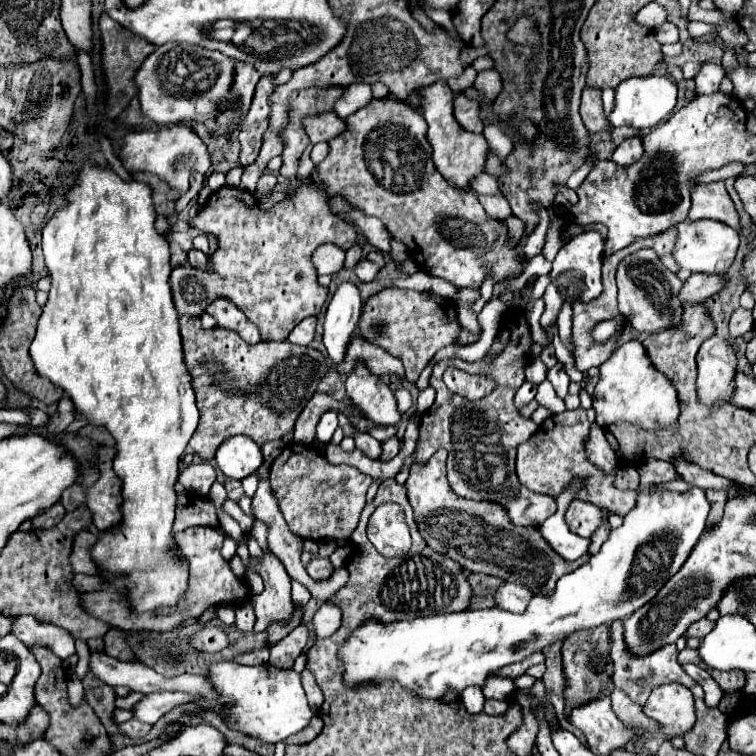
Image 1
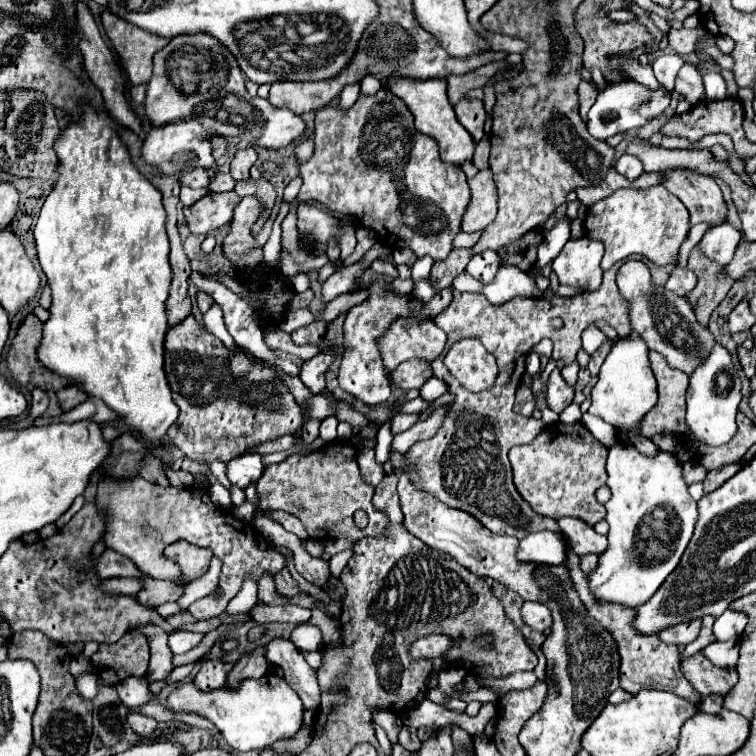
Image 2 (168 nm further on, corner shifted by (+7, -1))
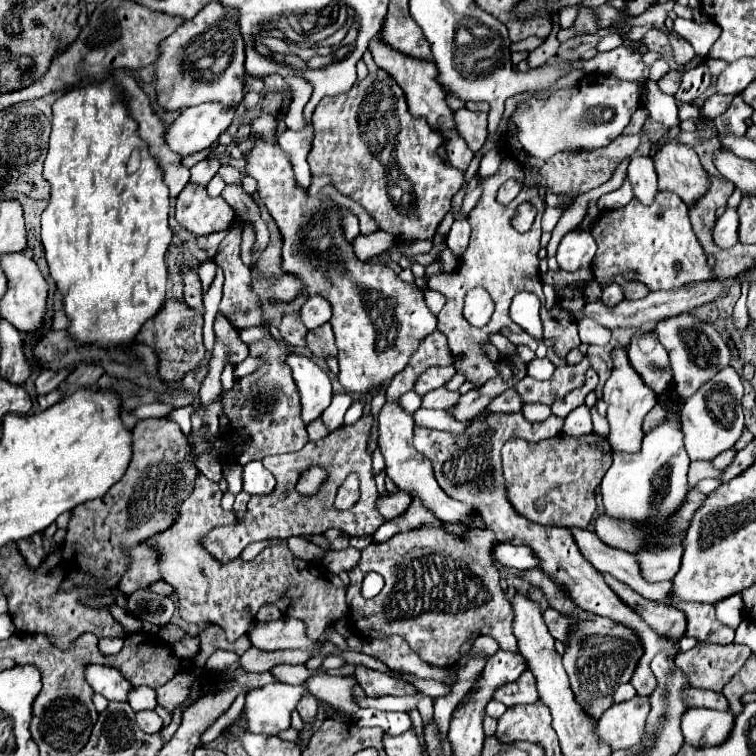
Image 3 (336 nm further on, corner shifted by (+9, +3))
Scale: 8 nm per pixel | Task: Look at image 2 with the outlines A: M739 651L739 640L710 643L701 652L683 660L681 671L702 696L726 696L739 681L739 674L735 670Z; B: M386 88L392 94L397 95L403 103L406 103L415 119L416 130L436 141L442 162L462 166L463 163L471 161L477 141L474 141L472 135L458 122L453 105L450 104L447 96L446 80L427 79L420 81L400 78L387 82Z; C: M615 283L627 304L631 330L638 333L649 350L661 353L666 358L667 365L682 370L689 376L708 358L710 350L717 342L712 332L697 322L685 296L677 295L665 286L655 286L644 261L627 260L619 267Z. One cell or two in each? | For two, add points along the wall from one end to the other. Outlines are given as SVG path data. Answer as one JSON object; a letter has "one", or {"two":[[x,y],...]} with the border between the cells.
{"A":{"two":[[700,652],[715,665],[734,670]]},"B":"one","C":"one"}

